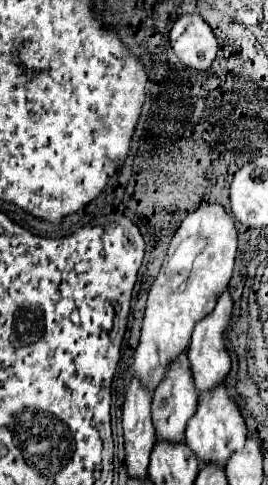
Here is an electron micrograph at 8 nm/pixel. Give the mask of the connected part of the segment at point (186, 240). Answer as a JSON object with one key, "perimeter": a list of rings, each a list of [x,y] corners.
{"perimeter":[[[221,204],[199,206],[177,228],[169,244],[167,256],[163,260],[163,266],[159,270],[159,276],[155,278],[149,290],[141,338],[133,358],[135,374],[149,388],[149,392],[155,392],[171,360],[175,360],[189,346],[189,336],[193,332],[195,322],[199,322],[215,308],[217,296],[229,284],[235,252],[235,222]]]}

